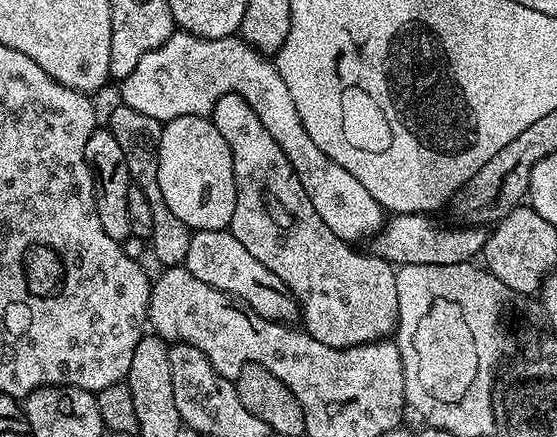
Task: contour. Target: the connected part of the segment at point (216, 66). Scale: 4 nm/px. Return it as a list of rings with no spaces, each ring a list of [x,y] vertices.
[[[176,31],[164,45],[144,55],[131,74],[122,78],[120,85],[123,85],[119,89],[123,96],[120,97],[122,104],[160,123],[181,115],[210,118],[221,95],[241,95],[241,99],[253,107],[257,119],[265,123],[265,131],[273,135],[285,159],[289,159],[289,167],[293,167],[297,179],[301,179],[301,187],[305,187],[305,195],[309,195],[309,203],[313,203],[317,215],[321,215],[322,222],[338,238],[357,243],[355,241],[359,239],[373,237],[383,227],[383,206],[369,195],[369,191],[365,191],[365,186],[355,176],[341,167],[341,163],[333,163],[333,159],[329,159],[317,143],[313,143],[309,131],[305,131],[305,123],[301,123],[301,115],[297,115],[297,106],[293,104],[293,95],[289,95],[289,87],[285,87],[285,79],[281,79],[274,60],[268,59],[238,36],[205,39]]]

